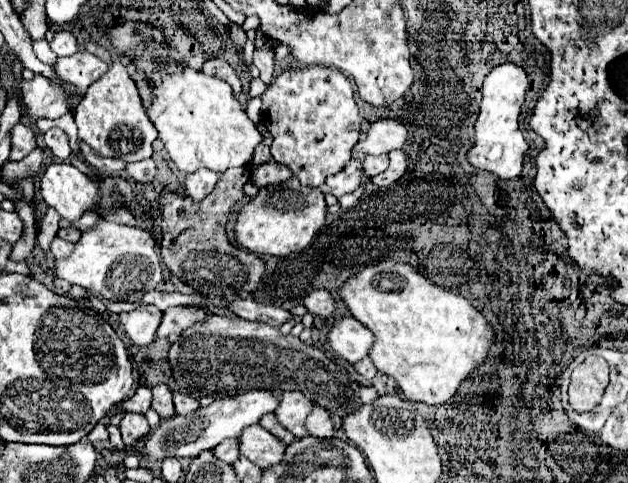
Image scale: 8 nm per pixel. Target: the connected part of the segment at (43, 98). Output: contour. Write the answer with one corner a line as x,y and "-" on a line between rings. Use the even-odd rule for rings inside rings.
34,77
32,81
20,83
20,103
24,105
24,117
30,123
38,119
58,119
70,111
70,105
62,101
62,93
50,85
44,77

